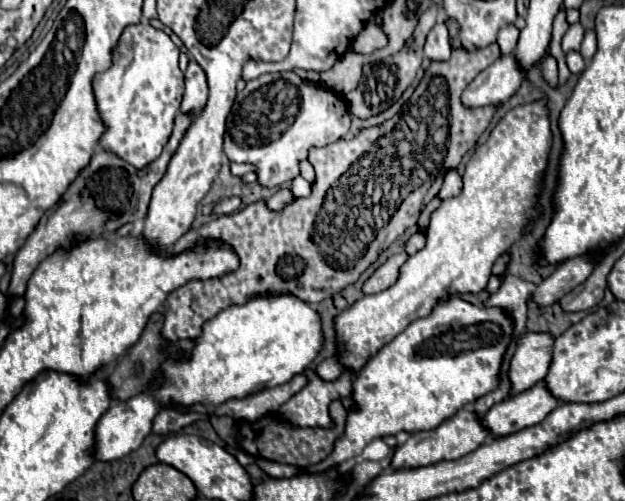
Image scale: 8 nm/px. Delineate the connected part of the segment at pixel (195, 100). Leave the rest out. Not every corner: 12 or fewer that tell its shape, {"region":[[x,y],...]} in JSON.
{"region":[[194,59],[186,75],[182,113],[196,119],[208,101],[206,75]]}

